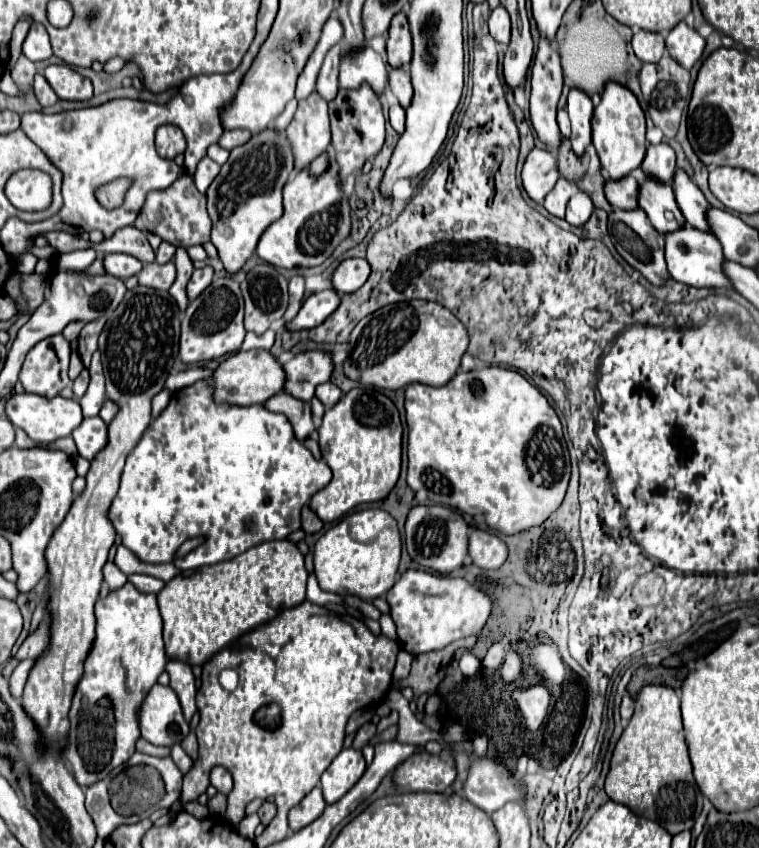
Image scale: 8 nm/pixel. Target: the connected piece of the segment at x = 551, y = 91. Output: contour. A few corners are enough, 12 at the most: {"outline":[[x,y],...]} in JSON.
{"outline":[[540,39],[532,65],[530,119],[552,151],[562,145],[556,105],[560,57]]}

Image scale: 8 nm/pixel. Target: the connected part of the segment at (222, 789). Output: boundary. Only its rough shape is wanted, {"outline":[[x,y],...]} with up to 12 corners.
{"outline":[[224,767],[210,771],[210,785],[218,793],[232,791],[232,775]]}

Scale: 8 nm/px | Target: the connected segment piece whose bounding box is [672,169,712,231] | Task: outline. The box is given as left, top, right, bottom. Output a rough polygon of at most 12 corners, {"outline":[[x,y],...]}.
{"outline":[[682,169],[672,187],[676,203],[692,227],[710,231],[700,187]]}

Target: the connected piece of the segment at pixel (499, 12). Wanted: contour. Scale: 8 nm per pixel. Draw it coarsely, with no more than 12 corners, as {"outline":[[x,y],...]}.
{"outline":[[502,5],[490,13],[492,37],[510,41],[510,17]]}

